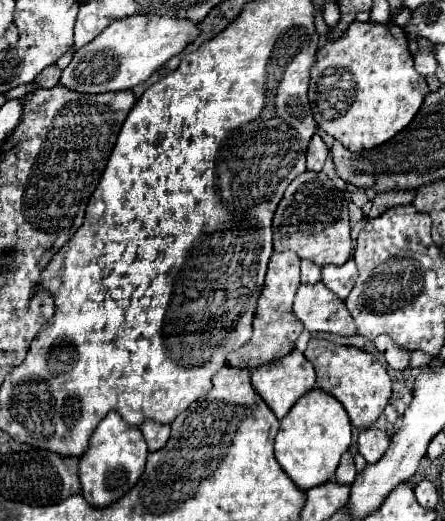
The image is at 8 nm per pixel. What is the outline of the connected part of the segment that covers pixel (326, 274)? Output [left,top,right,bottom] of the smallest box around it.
[322,261,358,299]

